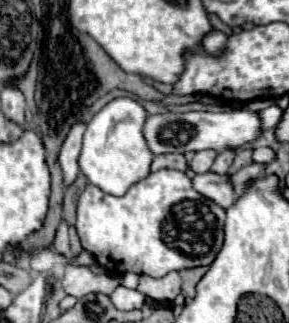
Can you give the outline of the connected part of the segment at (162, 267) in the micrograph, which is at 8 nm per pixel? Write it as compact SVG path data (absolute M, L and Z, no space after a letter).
M158 170L134 184L122 198L110 196L100 188L88 184L78 198L76 232L80 236L82 248L90 252L104 270L118 276L132 270L136 274L162 278L172 270L180 272L196 266L210 266L224 242L224 216L226 214L218 204L192 188L192 182L184 172Z

